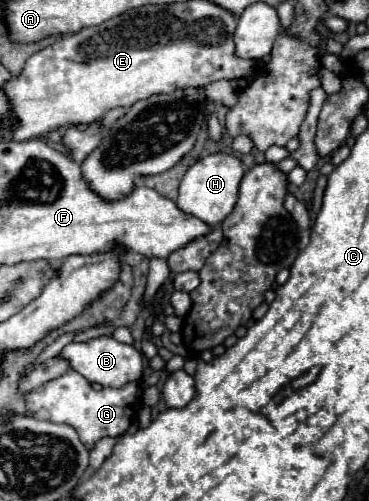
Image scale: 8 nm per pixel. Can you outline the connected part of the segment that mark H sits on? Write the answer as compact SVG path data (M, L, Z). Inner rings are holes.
M214 153L214 155L202 157L186 171L186 175L180 183L180 195L176 199L176 205L182 211L202 219L208 225L220 225L224 221L224 217L236 205L238 185L242 181L242 177L244 177L244 167L238 157L228 155L228 153Z

